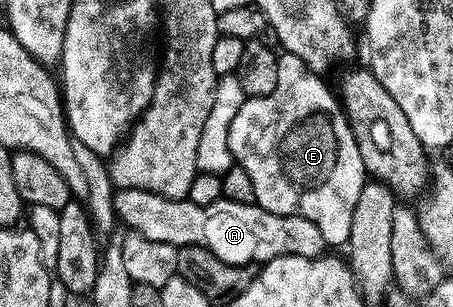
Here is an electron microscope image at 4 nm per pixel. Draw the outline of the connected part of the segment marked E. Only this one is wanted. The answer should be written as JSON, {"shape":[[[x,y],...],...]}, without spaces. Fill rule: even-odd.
{"shape":[[[289,52],[278,55],[278,86],[274,86],[274,90],[270,90],[270,94],[265,96],[250,96],[245,99],[242,110],[238,110],[238,114],[234,114],[234,122],[230,122],[228,141],[233,161],[240,164],[242,170],[246,170],[246,174],[250,174],[250,183],[254,186],[254,198],[257,206],[268,210],[270,214],[300,215],[302,218],[309,219],[318,226],[322,232],[322,238],[325,239],[328,246],[334,246],[334,244],[344,246],[347,245],[350,238],[350,222],[354,218],[354,206],[358,203],[358,194],[362,194],[362,186],[366,183],[366,173],[362,154],[358,154],[358,142],[354,138],[352,127],[348,125],[348,118],[344,114],[337,93],[333,89],[332,92],[328,89],[328,84],[324,79],[325,77],[321,73],[314,72],[310,66],[306,66],[306,62],[302,62],[302,58]]]}

